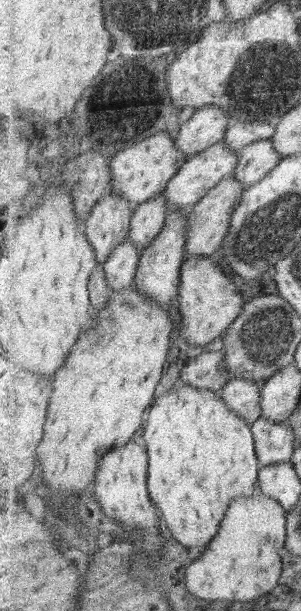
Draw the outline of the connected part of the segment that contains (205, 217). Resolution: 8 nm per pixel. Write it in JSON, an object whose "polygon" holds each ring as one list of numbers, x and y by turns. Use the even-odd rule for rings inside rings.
{"polygon":[[229,174,189,210,189,241,186,242,187,257,189,255,210,255,221,249,226,234,230,233,234,210,238,209,238,204,243,201,245,188,245,184,240,179,236,179,233,174]]}

